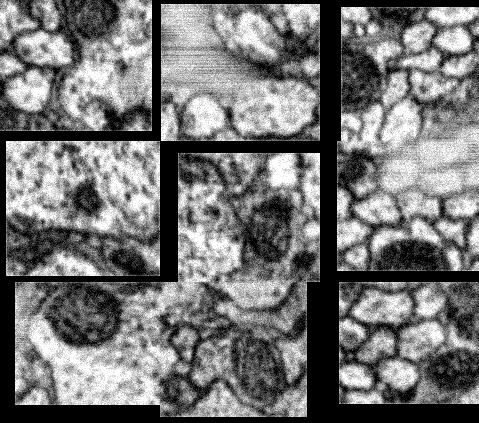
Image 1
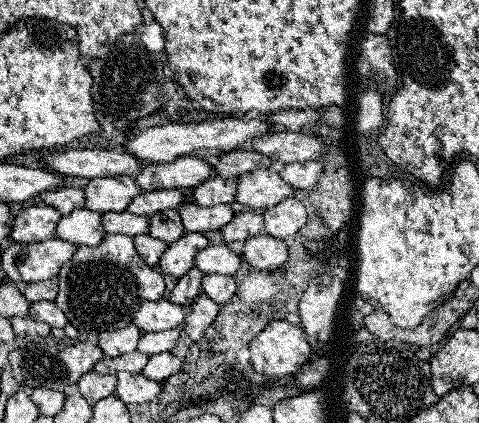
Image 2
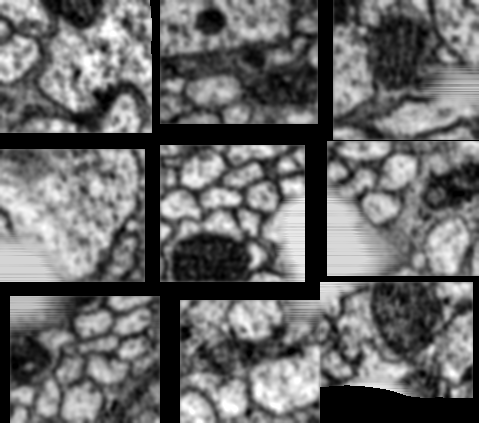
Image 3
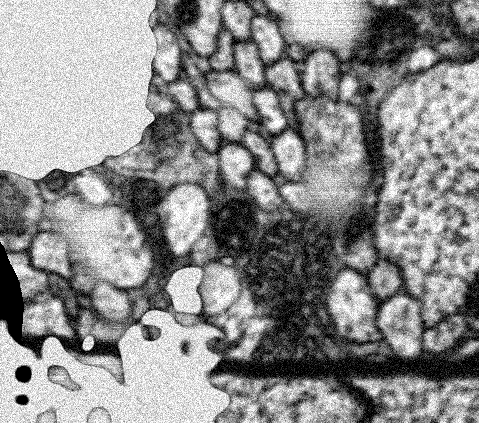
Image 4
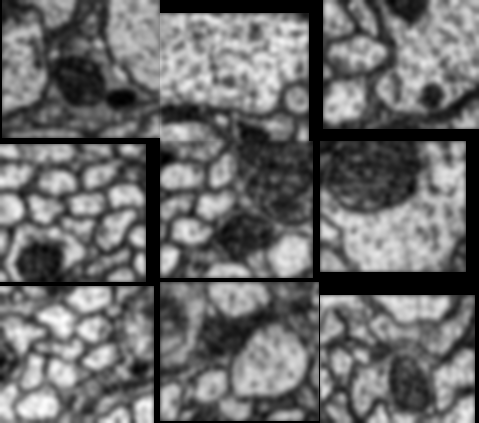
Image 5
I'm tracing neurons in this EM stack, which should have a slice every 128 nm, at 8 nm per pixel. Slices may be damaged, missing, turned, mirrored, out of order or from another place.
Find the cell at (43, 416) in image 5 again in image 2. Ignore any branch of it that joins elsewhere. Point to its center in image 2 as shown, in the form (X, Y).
(111, 416)

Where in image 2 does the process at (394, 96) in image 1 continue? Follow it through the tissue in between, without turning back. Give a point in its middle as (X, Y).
(93, 388)

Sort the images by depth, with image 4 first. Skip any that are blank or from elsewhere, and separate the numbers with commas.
4, 5, 1, 3, 2

